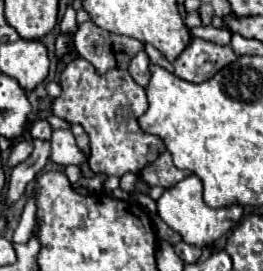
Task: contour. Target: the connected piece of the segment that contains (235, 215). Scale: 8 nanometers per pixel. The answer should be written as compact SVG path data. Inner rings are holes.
M194 174L186 176L182 182L166 188L156 204L158 204L158 216L172 230L180 232L186 244L192 244L192 246L198 246L198 248L210 246L216 240L220 240L222 236L230 234L234 224L238 224L242 220L242 216L244 216L244 210L238 204L226 206L226 208L210 208L210 206L206 206L206 202L202 200L202 182Z

